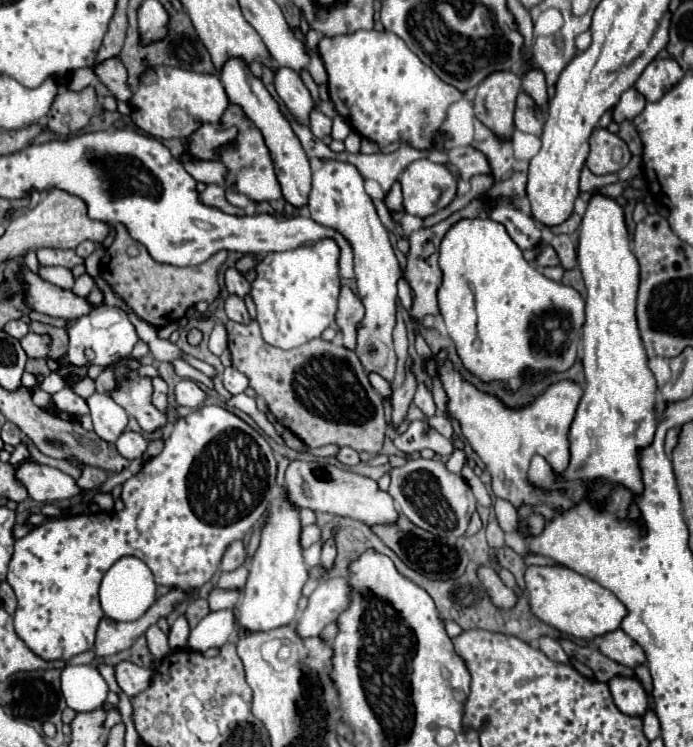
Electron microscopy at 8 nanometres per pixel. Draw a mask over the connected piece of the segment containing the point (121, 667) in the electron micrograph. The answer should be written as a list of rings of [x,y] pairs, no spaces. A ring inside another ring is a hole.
[[[120,662],[116,666],[116,680],[128,696],[134,696],[134,694],[140,694],[142,690],[146,690],[150,686],[152,672],[140,668],[132,662]]]

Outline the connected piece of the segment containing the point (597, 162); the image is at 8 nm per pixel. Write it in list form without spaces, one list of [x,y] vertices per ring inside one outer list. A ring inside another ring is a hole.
[[[598,128],[590,138],[590,156],[586,166],[594,174],[612,174],[622,170],[630,162],[630,156],[632,154],[624,140],[604,128]],[[616,146],[622,146],[622,150],[614,150]]]

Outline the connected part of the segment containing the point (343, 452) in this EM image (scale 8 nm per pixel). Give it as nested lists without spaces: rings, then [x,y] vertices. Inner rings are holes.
[[[340,448],[338,454],[336,454],[336,460],[342,462],[342,464],[346,464],[346,466],[356,466],[360,462],[358,452],[352,450],[352,448]]]

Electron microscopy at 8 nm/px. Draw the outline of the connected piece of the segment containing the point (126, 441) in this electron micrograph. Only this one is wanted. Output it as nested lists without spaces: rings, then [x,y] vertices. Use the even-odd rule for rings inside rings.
[[[124,432],[118,440],[116,440],[116,448],[118,452],[128,458],[128,460],[134,460],[134,458],[142,458],[142,454],[146,452],[146,446],[148,446],[148,438],[138,434],[138,432]]]

